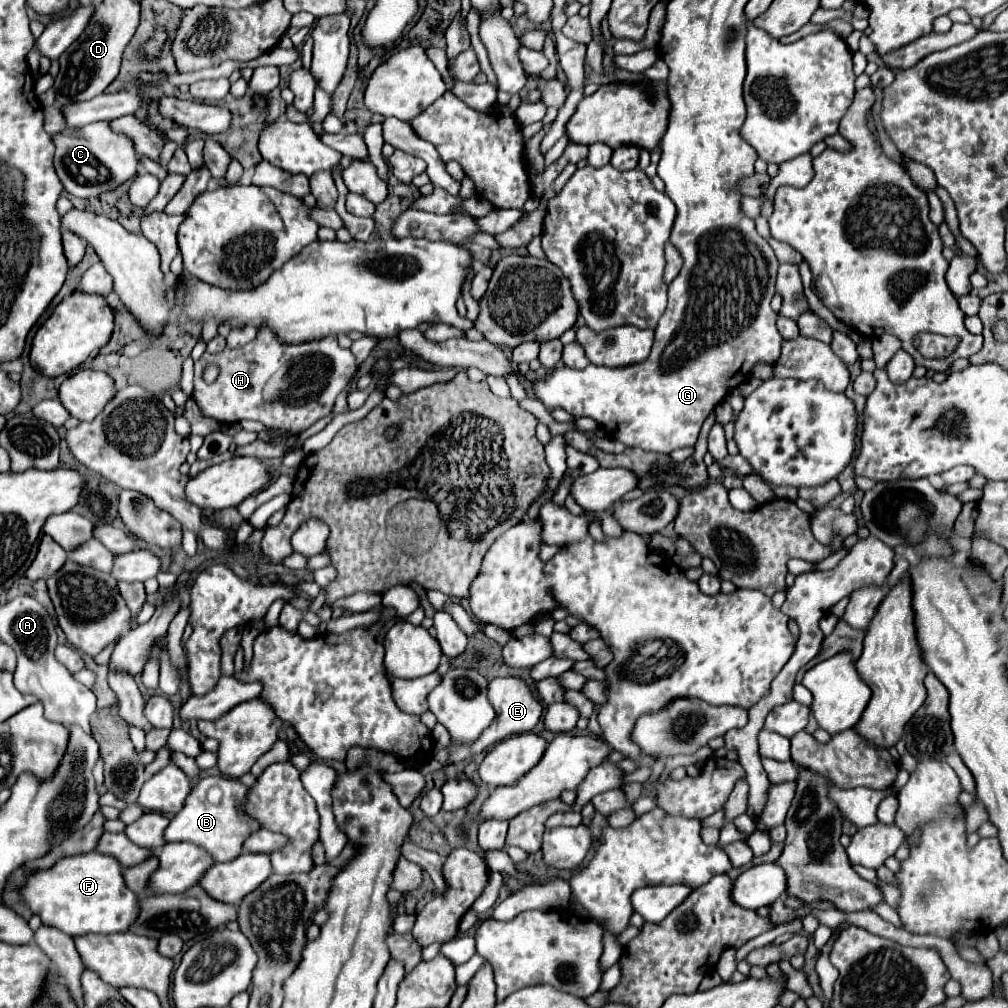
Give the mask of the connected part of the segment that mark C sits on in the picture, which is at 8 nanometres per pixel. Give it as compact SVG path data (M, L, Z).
M92 122L74 130L64 130L52 136L56 146L54 166L58 172L58 178L64 184L64 190L68 194L80 196L80 198L92 198L100 196L102 192L114 190L128 178L132 178L138 168L138 154L134 152L134 146L130 144L130 138L114 134L108 126L108 122Z

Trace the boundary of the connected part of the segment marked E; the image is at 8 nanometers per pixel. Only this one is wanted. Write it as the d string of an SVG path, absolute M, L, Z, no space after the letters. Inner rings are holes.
M496 678L496 680L492 680L492 682L488 684L488 702L492 704L496 716L494 716L492 724L480 734L480 738L474 740L474 742L470 742L470 744L466 744L466 742L454 742L454 744L450 746L450 756L448 756L446 764L442 766L440 762L432 760L432 762L428 762L428 764L422 768L424 774L434 772L434 770L440 770L440 768L446 768L446 766L456 764L456 762L472 760L474 756L478 756L480 752L484 752L484 750L490 748L492 744L508 738L508 736L512 736L512 734L530 732L530 730L538 724L538 720L540 720L540 716L542 716L542 704L532 696L532 692L528 690L528 686L526 686L522 680L518 680L518 678Z

